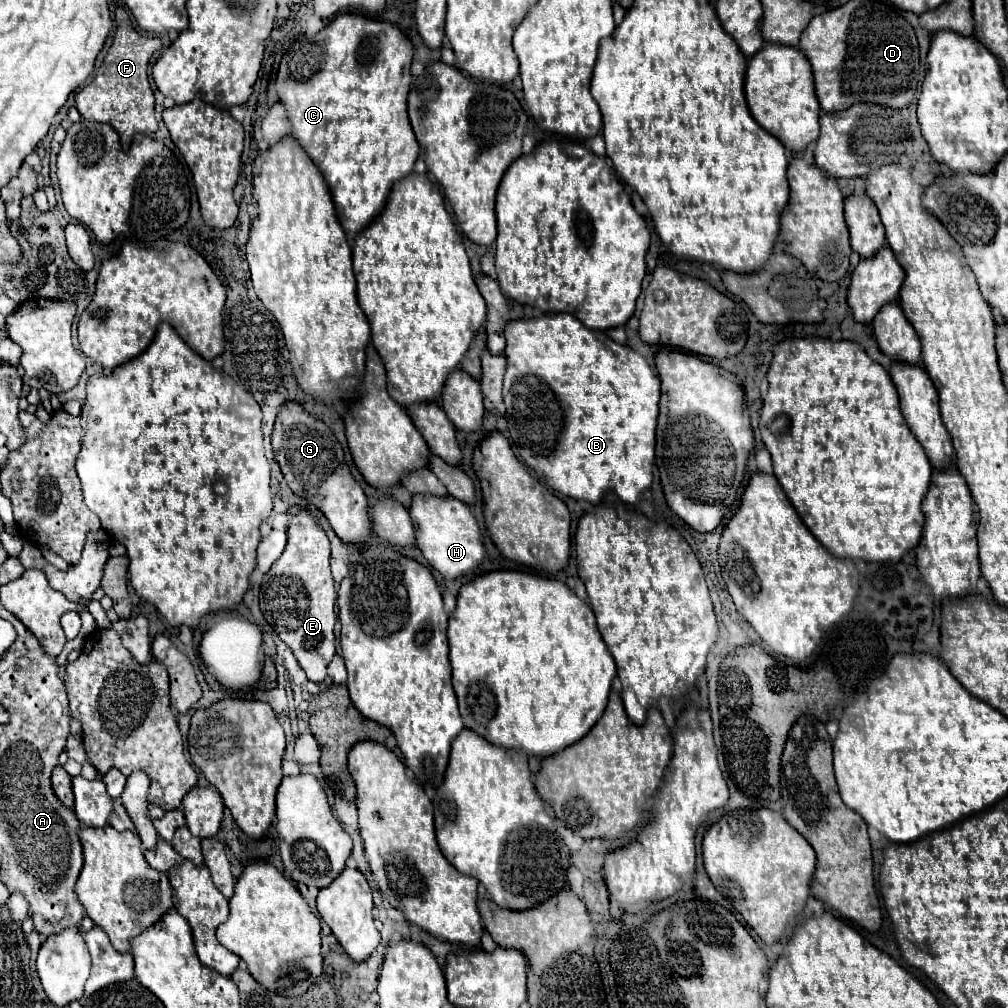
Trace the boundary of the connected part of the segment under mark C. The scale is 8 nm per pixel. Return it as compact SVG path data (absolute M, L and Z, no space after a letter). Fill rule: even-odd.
M343 14L329 22L319 34L299 36L283 54L283 60L279 64L275 90L291 122L289 136L301 144L301 148L325 176L337 218L347 234L357 234L359 230L367 228L373 218L379 216L389 196L389 188L413 172L415 160L419 156L419 144L407 118L411 58L411 42L393 24L369 20L355 14ZM355 116L357 122L353 126L351 118Z

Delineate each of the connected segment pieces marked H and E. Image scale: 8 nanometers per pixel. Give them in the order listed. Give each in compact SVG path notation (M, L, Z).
M413 496L409 514L415 524L419 550L443 578L455 580L467 576L485 560L485 546L481 542L479 524L469 506L461 500L455 500L451 496L447 500L435 500L435 496Z
M293 506L289 510L289 518L291 518L291 524L287 530L287 548L281 554L281 558L271 566L271 570L263 576L263 582L261 582L261 612L265 620L269 622L269 626L277 632L277 636L293 650L307 678L315 684L321 684L327 680L327 666L331 658L335 656L333 626L337 620L335 616L337 592L335 592L335 582L329 570L329 538L307 508Z

